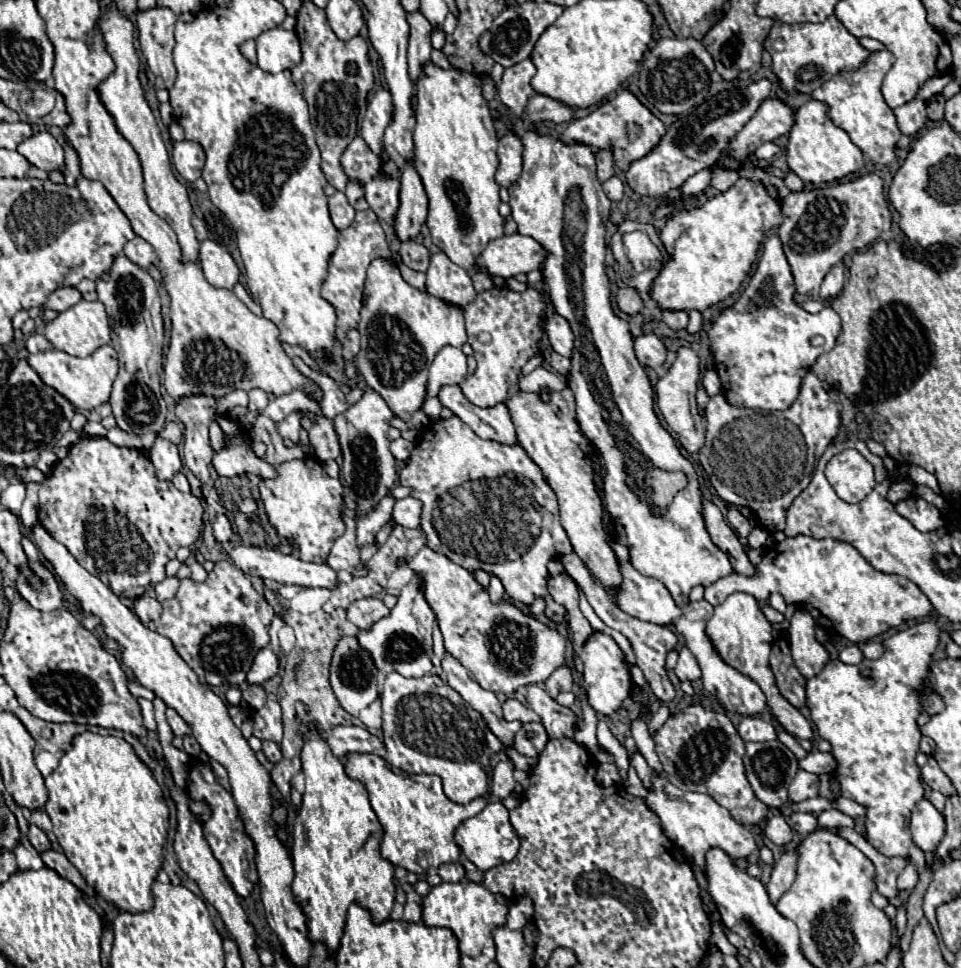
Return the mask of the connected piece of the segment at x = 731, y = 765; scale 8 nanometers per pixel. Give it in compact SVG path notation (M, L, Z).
M689 706L683 712L671 714L653 740L663 772L677 788L709 794L719 806L727 808L739 824L759 824L765 820L769 808L753 794L745 778L745 742L725 714L705 710L703 706Z

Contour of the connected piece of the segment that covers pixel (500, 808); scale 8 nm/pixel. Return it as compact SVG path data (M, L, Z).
M489 802L479 814L461 822L455 830L455 842L461 848L461 852L483 872L499 864L511 862L519 852L519 838L509 822L509 812L501 802Z

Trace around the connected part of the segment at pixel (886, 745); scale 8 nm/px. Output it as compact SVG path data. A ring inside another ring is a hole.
M935 620L919 622L901 630L883 642L885 652L877 660L863 660L857 666L843 664L841 660L829 660L827 666L815 678L807 680L807 708L811 710L811 720L823 740L831 744L831 754L837 762L835 778L841 786L843 798L855 800L867 808L867 840L881 854L893 858L903 858L907 866L897 878L899 890L913 890L919 878L919 870L925 870L925 854L913 844L907 818L913 806L923 798L923 786L919 780L919 766L915 764L915 754L919 748L921 732L917 728L919 716L919 692L915 686L921 686L929 674L931 656L939 644L939 626ZM859 668L871 668L871 678L863 678Z

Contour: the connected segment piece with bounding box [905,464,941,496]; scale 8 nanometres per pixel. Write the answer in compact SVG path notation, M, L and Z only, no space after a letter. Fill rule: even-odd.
M905 464L905 466L907 466L907 470L909 470L909 478L911 478L915 484L925 484L925 486L929 486L935 494L941 496L939 484L937 484L937 480L935 480L933 474L929 474L927 470L923 470L923 468L919 468L919 466L911 466L911 464Z

